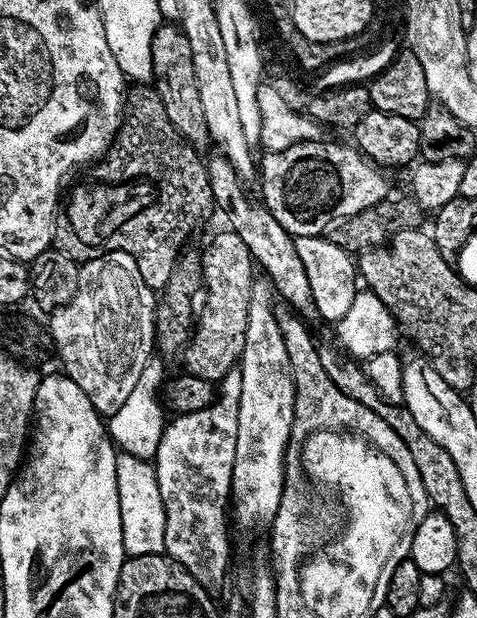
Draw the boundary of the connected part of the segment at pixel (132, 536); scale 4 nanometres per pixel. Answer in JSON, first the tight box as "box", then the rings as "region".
{"box":[116,452,166,557],"region":[[[121,452],[116,459],[118,503],[122,515],[122,543],[128,557],[164,553],[166,511],[162,491],[158,491],[156,470],[151,460]]]}

